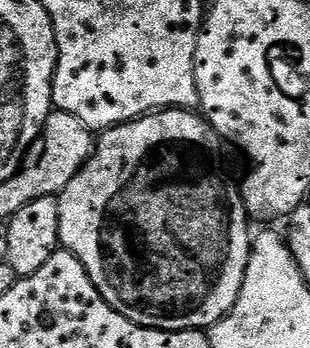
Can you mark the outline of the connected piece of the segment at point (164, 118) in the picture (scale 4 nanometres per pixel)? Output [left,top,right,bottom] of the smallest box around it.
[58,109,250,331]

